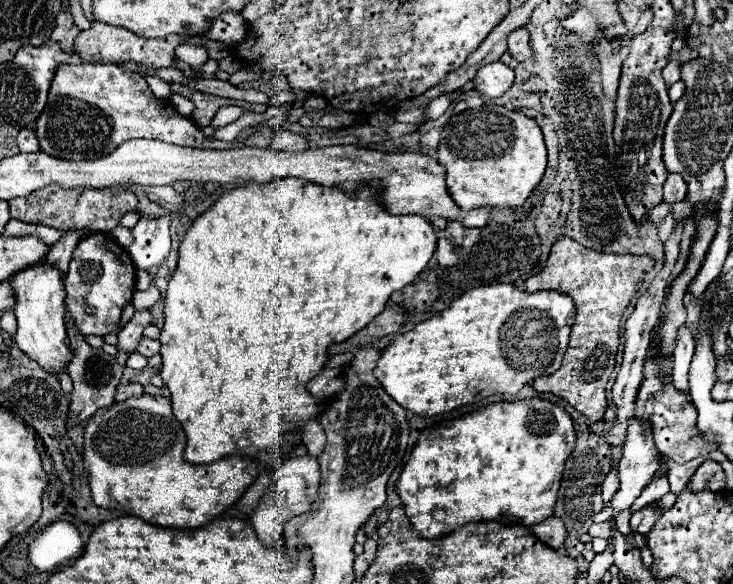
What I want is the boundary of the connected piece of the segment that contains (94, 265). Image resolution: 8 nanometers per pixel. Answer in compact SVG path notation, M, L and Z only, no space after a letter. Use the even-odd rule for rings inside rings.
M89 234L77 244L67 272L67 304L77 328L85 336L107 336L119 332L121 314L131 300L133 290L135 266L125 248L119 248L119 244L109 240L105 234ZM85 306L93 306L95 314L87 314Z

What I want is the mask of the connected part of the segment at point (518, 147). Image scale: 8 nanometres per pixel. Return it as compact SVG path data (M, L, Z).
M485 104L481 110L465 110L451 116L441 132L437 162L447 170L447 188L451 198L463 208L517 208L541 182L547 168L547 150L541 128L523 112L509 112L507 108Z

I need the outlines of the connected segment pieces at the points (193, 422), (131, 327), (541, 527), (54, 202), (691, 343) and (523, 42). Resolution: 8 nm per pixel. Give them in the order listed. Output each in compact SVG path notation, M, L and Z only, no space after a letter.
M279 180L279 182L267 184L267 186L261 186L261 184L245 184L245 186L237 188L237 190L225 192L225 194L215 202L215 206L211 206L211 210L207 210L205 214L201 214L201 216L193 222L193 226L187 230L187 234L185 234L181 246L179 246L177 270L175 270L175 274L173 274L171 280L169 280L167 298L165 298L165 326L163 326L161 338L159 338L159 342L161 342L161 358L163 358L161 378L163 378L165 386L167 386L169 392L171 392L173 414L175 414L175 418L181 422L181 426L183 426L183 430L185 430L185 434L187 434L187 446L185 446L183 458L185 458L187 462L191 462L191 464L209 464L209 462L215 462L215 460L225 458L225 456L249 456L249 458L253 458L253 460L257 460L259 454L270 453L274 456L278 456L281 453L279 436L283 442L283 436L285 434L286 438L290 439L294 447L294 441L302 440L303 424L309 420L313 420L313 418L317 418L317 416L323 412L323 400L319 400L319 398L315 398L315 396L309 394L307 382L309 382L311 378L315 378L315 376L325 368L325 364L327 364L327 360L329 360L327 348L329 348L331 344L337 344L337 342L347 340L349 336L353 336L355 332L359 332L361 328L365 328L379 312L383 312L383 310L385 310L385 304L387 304L387 300L389 300L389 296L391 296L393 292L405 288L407 284L411 284L411 282L423 272L423 268L427 266L427 262L431 260L431 256L433 256L433 252L435 252L435 244L437 244L437 234L435 234L433 226L431 226L425 218L421 218L421 216L393 216L393 214L389 214L389 212L379 204L375 190L369 188L369 186L361 186L361 188L357 190L357 196L355 196L355 198L347 196L345 192L341 192L341 190L337 190L337 188L325 188L325 186L319 186L319 184L309 184L307 180Z
M143 310L143 312L135 312L133 318L123 326L123 330L119 332L119 350L127 350L127 352L135 352L141 336L143 336L143 320L147 324L153 322L153 314L151 310Z
M551 516L547 520L543 520L541 524L533 526L531 532L543 542L547 544L549 548L553 550L559 550L567 538L567 530L565 530L565 524L563 520L557 520L557 516Z
M41 188L25 198L13 198L9 200L9 212L11 218L21 220L25 224L45 224L53 226L57 230L75 230L75 228L87 228L91 232L109 232L113 230L119 220L137 208L137 196L133 192L127 192L123 188L113 190L61 190L61 188Z
M681 326L677 332L677 344L673 348L671 360L673 360L673 384L677 390L689 390L687 374L689 374L689 364L695 352L695 338L687 326Z
M517 28L509 34L507 38L509 42L509 54L515 58L515 60L527 60L531 56L531 46L529 46L529 32L527 28Z

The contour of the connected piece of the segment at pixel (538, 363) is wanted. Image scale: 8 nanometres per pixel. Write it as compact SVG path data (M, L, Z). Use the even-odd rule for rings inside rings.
M487 284L462 293L441 314L417 324L413 330L395 336L381 352L375 378L385 392L419 416L437 416L459 406L471 404L475 398L485 400L493 394L517 394L535 378L549 376L561 368L563 354L569 342L569 330L575 320L575 304L569 296L555 290L527 294L511 284Z

